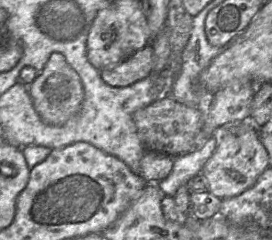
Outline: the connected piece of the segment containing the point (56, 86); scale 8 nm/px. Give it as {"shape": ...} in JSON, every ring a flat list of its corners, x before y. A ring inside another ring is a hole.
{"shape":[[52,53,34,81,27,86,33,107,40,119,49,125,61,126,75,116,84,99,84,89,77,72,60,53]]}

